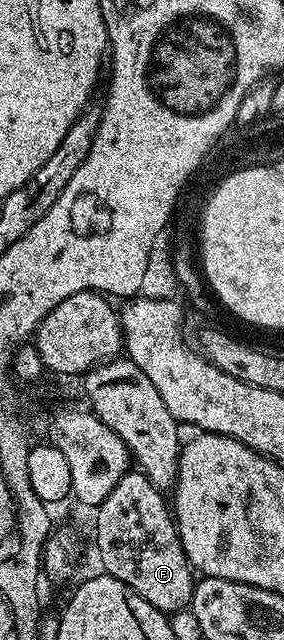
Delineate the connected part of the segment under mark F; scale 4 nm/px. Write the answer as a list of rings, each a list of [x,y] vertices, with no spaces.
[[[128,470],[123,474],[113,490],[108,494],[108,498],[104,498],[102,504],[97,505],[96,512],[98,517],[94,520],[94,544],[98,547],[98,560],[102,563],[101,571],[107,576],[116,578],[120,582],[124,582],[132,590],[136,590],[136,594],[140,594],[140,598],[144,598],[152,606],[156,606],[160,611],[167,614],[178,612],[180,609],[187,607],[190,599],[194,596],[194,585],[196,583],[196,572],[192,567],[190,560],[186,557],[186,551],[182,545],[182,540],[178,537],[178,526],[174,523],[171,505],[166,500],[163,493],[156,487],[152,486],[152,482],[140,470]]]

